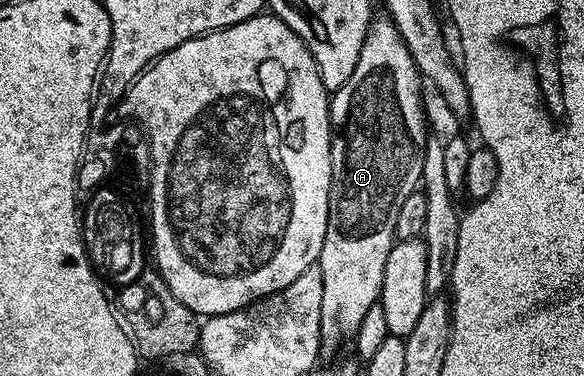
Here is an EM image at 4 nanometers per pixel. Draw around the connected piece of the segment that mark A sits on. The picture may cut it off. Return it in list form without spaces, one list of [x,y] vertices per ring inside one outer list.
[[[386,16],[375,17],[366,33],[364,48],[360,48],[360,60],[356,60],[356,68],[353,70],[352,76],[348,76],[346,83],[339,90],[333,91],[330,98],[330,163],[332,164],[330,211],[328,212],[328,228],[324,236],[324,244],[316,263],[324,280],[324,300],[320,304],[320,336],[322,337],[321,353],[323,355],[332,353],[345,338],[346,341],[353,339],[354,333],[360,328],[360,320],[364,320],[368,308],[379,305],[382,285],[384,284],[384,264],[388,264],[388,252],[394,247],[396,241],[394,237],[396,216],[404,205],[404,200],[408,200],[408,196],[413,190],[419,189],[422,180],[422,161],[428,141],[426,114],[422,111],[422,86],[424,87],[424,79],[419,74],[418,66],[412,60],[412,56],[404,44],[404,40],[399,36],[398,29],[394,27],[394,23]]]

